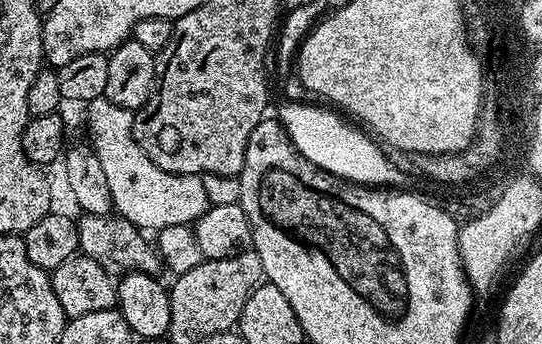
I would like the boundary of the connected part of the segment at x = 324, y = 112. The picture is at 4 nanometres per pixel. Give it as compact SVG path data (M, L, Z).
M284 102L281 105L277 118L289 133L291 143L319 169L365 187L386 187L385 185L408 183L408 175L385 155L386 150L372 136L367 137L359 131L361 129L358 126L355 128L343 121L335 115L337 113L334 110L315 107L313 103Z

